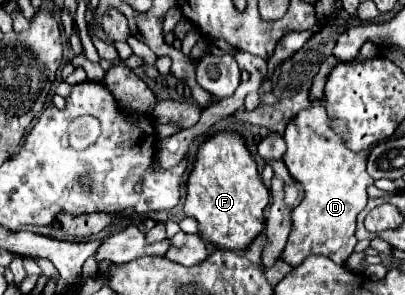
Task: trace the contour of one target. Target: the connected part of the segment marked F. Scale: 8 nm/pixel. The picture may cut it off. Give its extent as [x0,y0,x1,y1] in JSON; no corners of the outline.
[185,130,269,250]

